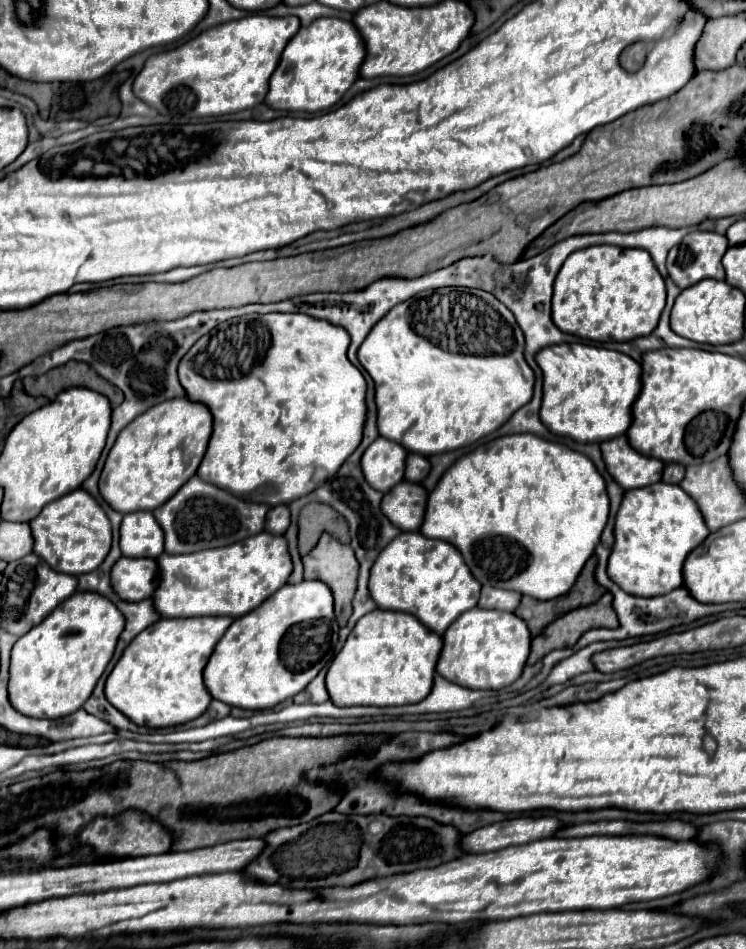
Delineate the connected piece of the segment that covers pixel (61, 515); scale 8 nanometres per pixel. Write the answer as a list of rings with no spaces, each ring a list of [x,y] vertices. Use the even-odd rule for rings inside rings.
[[[76,489],[60,497],[60,501],[52,501],[52,505],[40,511],[40,517],[34,517],[30,529],[34,539],[32,551],[58,573],[82,575],[98,569],[112,543],[112,531],[106,513],[84,489]]]

